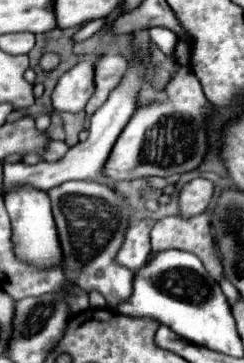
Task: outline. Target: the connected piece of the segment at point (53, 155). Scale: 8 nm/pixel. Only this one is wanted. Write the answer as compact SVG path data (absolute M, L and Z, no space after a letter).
M53 140L53 142L49 144L49 148L47 148L47 152L43 154L43 158L45 158L47 162L61 160L61 158L65 156L65 150L69 150L69 146L67 146L65 142L57 142L57 140Z

